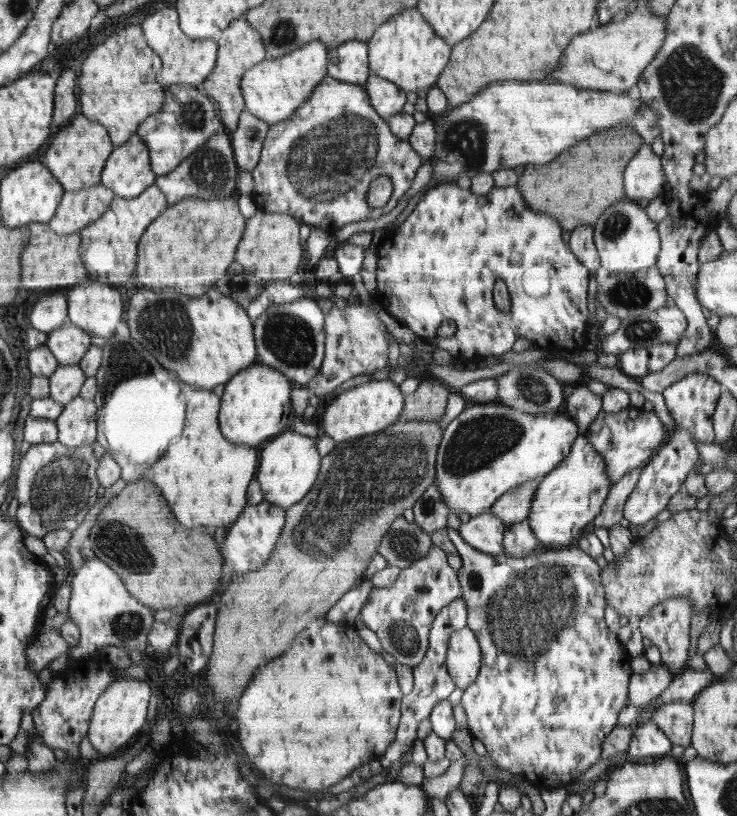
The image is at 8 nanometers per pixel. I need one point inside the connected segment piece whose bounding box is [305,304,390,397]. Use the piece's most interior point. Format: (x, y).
(356, 341)

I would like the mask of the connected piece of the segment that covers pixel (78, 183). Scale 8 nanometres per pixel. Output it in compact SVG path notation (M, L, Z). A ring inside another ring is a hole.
M76 116L70 126L62 127L54 135L55 137L49 142L48 149L44 152L42 163L64 186L65 191L79 191L102 182L103 168L114 150L114 144L103 125L90 122L84 116Z

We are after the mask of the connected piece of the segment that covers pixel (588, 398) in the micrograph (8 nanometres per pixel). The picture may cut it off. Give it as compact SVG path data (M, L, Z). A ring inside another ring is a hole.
M587 383L576 384L572 393L565 398L564 411L578 424L579 434L586 434L588 427L601 411L601 395L592 393Z

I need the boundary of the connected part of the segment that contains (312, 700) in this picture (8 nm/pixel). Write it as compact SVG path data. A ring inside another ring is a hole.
M321 617L296 636L292 652L268 659L264 666L257 668L250 682L238 699L238 740L252 764L272 782L290 788L324 790L344 780L358 768L358 762L362 766L378 760L395 743L402 700L396 672L382 655L372 652L358 638L354 624L333 623Z

